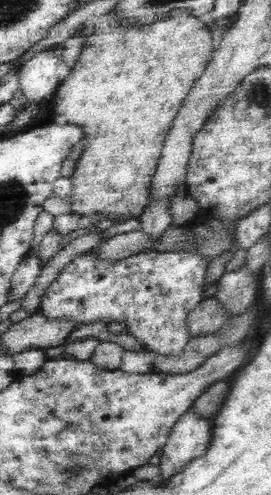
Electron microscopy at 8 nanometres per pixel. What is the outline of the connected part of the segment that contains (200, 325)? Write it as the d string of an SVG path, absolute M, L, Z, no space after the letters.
M205 298L187 315L187 328L193 336L204 336L219 331L229 321L225 308L217 298Z

